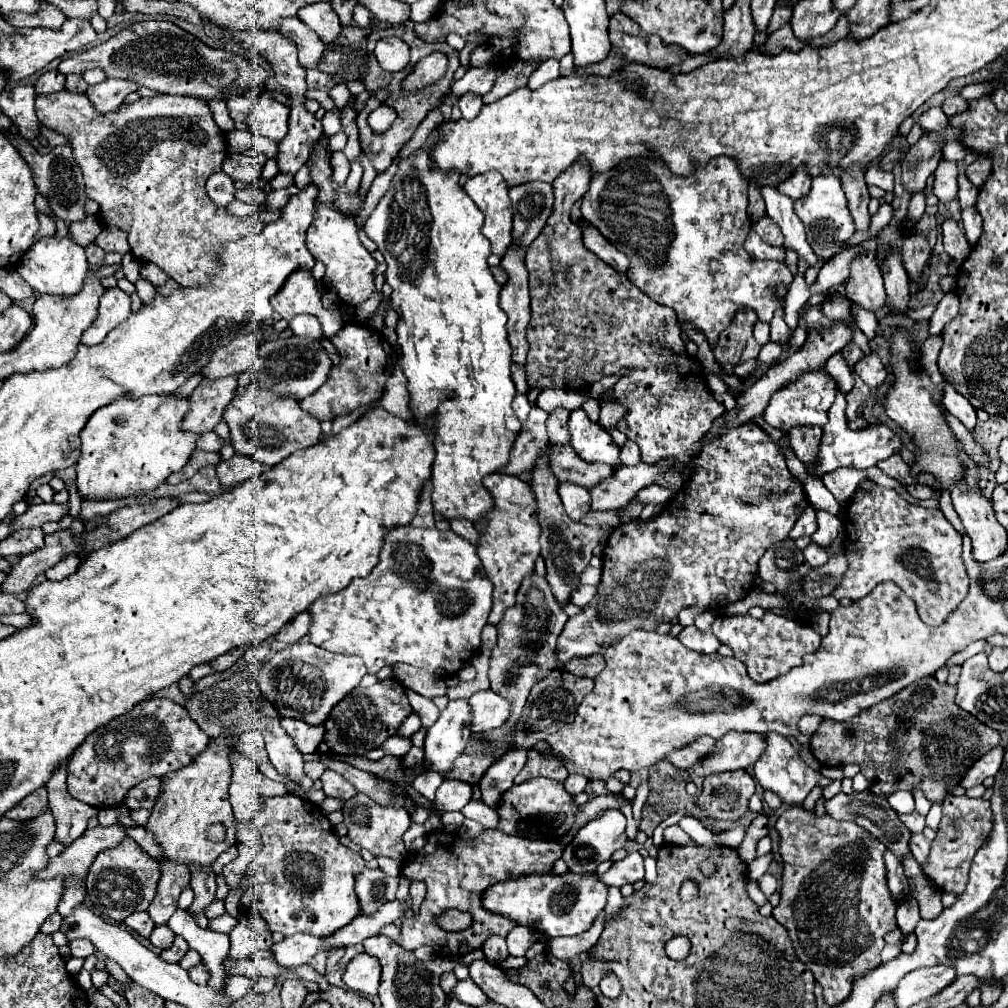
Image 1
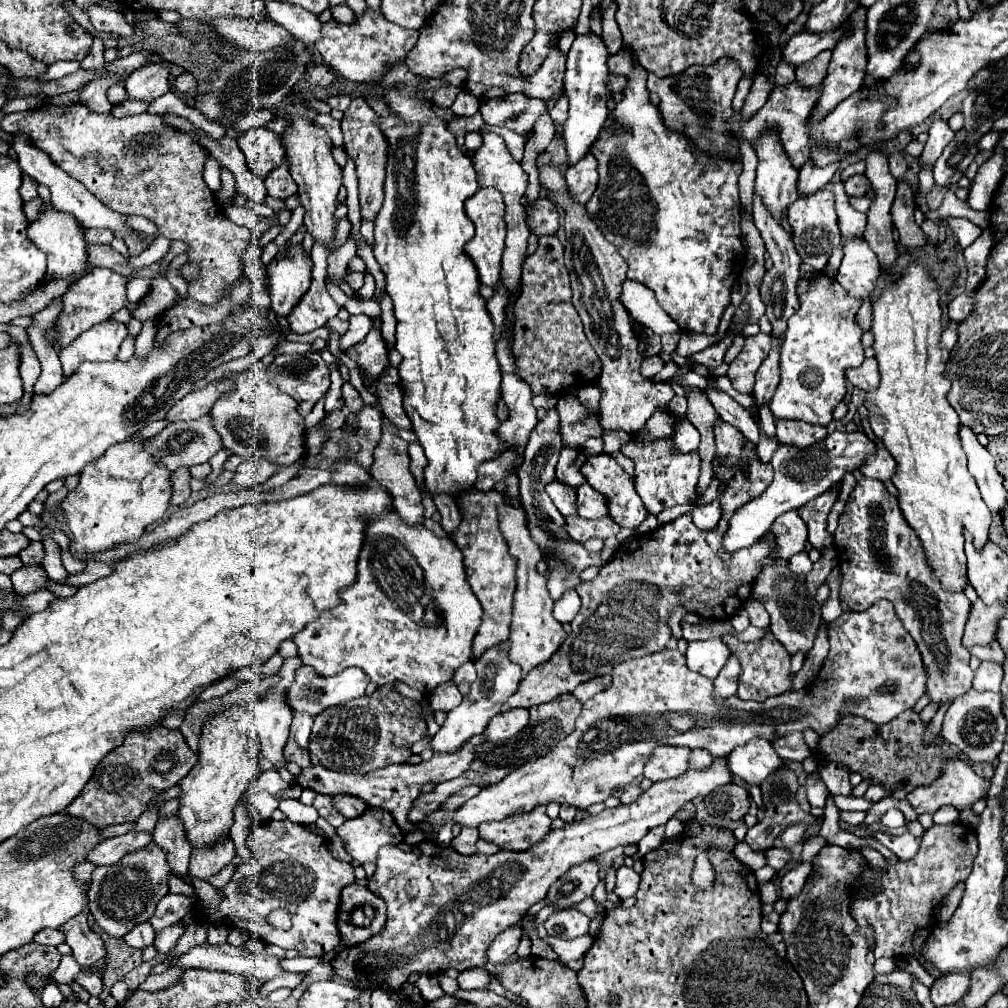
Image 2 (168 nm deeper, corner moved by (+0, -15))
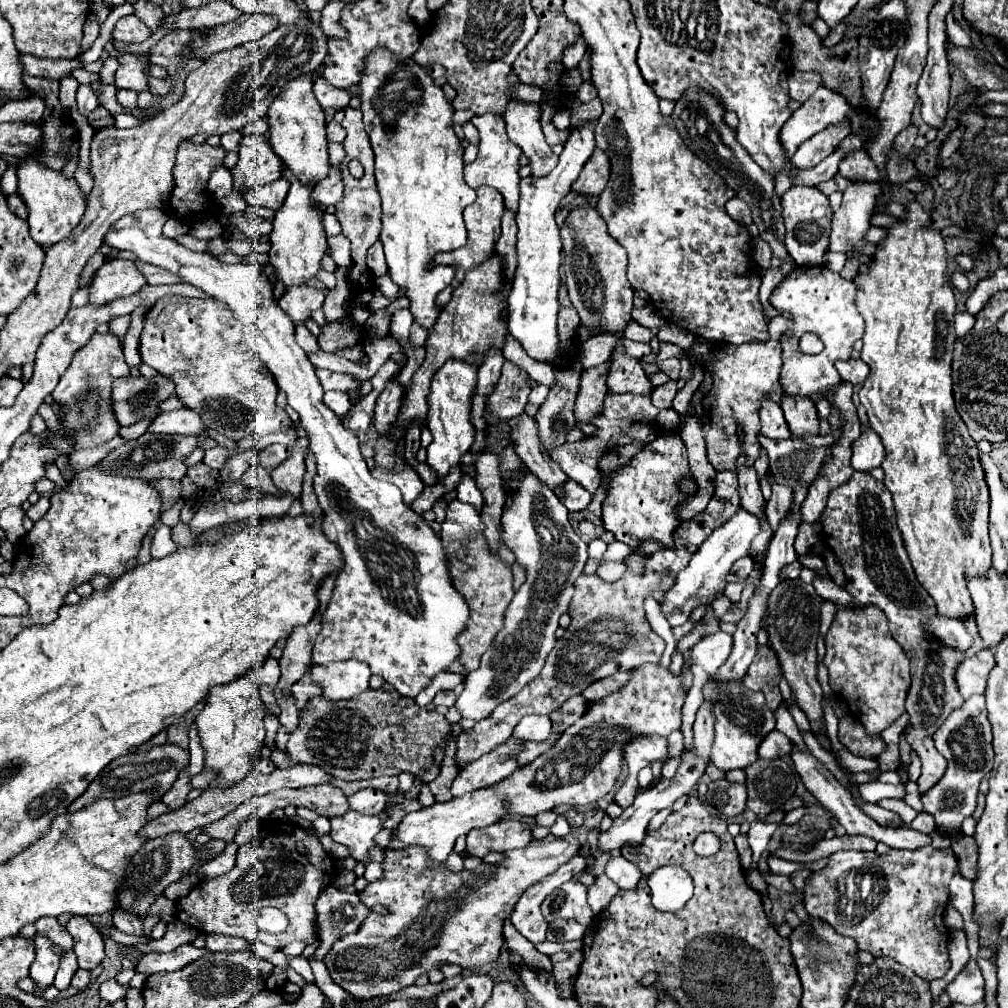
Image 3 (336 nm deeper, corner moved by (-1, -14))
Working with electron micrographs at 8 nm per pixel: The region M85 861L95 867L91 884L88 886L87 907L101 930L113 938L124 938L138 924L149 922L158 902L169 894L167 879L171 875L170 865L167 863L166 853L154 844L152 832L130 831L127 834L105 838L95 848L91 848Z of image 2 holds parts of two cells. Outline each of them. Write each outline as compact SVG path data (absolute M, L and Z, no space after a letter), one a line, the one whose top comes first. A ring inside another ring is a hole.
M134 832L103 839L95 848L91 848L85 861L97 866L109 866L122 859L125 854L131 854L144 848L153 841L152 832Z
M154 841L136 852L125 854L112 865L97 866L92 871L91 884L88 886L89 912L103 932L113 938L124 938L138 924L149 922L158 902L169 894L169 875L171 869L166 853L158 849Z

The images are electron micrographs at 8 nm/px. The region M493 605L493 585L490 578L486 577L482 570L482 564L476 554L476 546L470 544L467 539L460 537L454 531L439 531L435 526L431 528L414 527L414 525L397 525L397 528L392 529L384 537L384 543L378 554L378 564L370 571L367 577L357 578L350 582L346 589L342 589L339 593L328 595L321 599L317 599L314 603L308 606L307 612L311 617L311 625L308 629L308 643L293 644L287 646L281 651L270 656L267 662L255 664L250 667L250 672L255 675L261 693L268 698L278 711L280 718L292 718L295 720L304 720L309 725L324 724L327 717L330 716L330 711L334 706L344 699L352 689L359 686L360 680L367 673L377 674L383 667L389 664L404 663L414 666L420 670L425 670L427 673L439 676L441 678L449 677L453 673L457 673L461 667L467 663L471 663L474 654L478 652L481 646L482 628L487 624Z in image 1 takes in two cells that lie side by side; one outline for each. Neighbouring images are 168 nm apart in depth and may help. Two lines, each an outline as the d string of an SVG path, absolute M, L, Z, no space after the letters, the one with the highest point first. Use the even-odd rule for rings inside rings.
M401 524L384 537L378 564L367 577L354 579L346 589L308 606L311 625L307 634L310 643L325 651L357 655L364 661L367 673L377 674L389 664L404 663L446 678L473 660L492 605L493 585L482 570L476 546L451 530Z
M308 642L285 647L271 655L267 662L251 666L250 672L255 675L261 693L275 707L280 718L304 720L309 725L321 725L330 716L330 711L334 706L344 699L352 689L359 686L360 680L367 674L367 667L357 655L331 653Z

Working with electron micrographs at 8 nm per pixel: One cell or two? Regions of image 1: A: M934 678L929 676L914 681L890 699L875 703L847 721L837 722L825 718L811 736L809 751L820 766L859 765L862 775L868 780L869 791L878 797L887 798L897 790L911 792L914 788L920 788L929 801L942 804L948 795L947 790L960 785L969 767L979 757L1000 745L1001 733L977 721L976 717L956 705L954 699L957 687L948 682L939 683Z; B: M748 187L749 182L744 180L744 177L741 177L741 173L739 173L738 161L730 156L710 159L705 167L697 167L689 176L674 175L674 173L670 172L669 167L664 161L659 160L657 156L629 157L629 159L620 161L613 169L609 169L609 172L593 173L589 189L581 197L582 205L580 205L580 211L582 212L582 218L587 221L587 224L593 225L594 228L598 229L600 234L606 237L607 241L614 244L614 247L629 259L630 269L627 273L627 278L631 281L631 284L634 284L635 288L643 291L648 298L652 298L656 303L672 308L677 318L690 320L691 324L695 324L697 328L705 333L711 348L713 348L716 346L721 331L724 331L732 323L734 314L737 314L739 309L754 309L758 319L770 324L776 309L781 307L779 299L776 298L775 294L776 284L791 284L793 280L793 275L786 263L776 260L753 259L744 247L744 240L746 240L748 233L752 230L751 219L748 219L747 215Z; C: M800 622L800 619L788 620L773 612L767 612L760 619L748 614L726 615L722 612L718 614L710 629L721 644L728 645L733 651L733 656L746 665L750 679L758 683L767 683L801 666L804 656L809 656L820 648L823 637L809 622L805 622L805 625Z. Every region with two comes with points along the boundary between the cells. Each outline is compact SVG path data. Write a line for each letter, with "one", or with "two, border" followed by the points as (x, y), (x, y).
A: one
B: one
C: one

